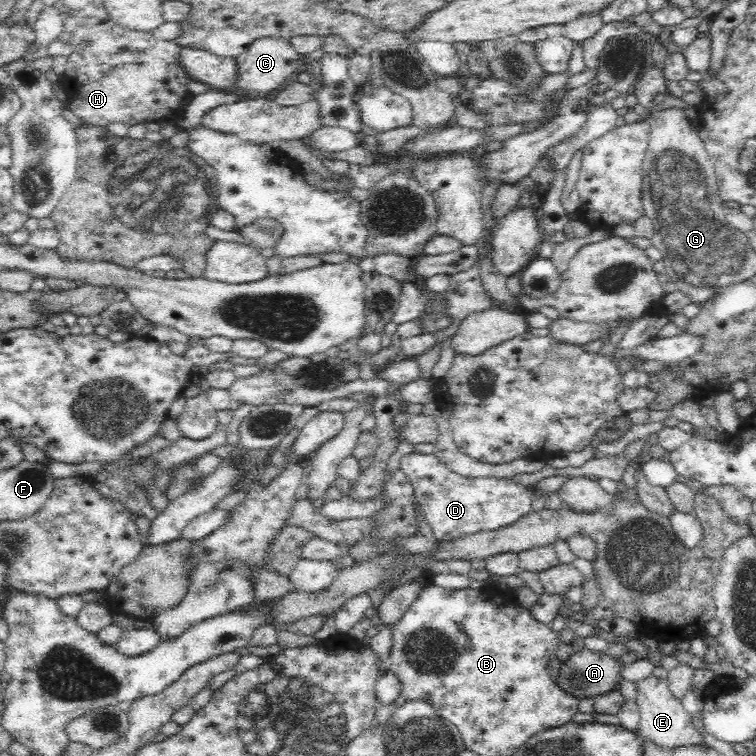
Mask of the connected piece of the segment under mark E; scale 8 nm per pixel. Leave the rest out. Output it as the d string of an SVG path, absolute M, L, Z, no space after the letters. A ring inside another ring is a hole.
M654 675L636 682L638 685L638 696L636 703L639 708L639 721L637 734L651 744L655 744L661 750L672 750L680 746L692 746L701 744L703 733L697 724L692 723L692 717L686 713L680 700L676 700L668 683L664 679L656 679Z

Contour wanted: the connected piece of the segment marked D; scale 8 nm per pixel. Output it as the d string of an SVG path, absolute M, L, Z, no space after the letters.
M410 453L400 456L400 470L411 482L416 501L420 503L420 507L424 511L424 515L426 515L426 521L434 531L434 537L438 541L452 542L452 540L468 536L468 534L476 534L484 530L498 530L516 523L520 518L531 512L534 497L532 497L532 493L528 488L514 484L511 479L464 478L450 471L432 453Z

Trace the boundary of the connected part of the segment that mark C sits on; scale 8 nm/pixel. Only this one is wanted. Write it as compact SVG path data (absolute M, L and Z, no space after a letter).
M264 38L254 42L248 51L236 58L235 87L242 92L249 92L248 97L266 96L269 92L284 86L286 80L295 77L296 73L304 69L302 58L288 41L276 38Z

